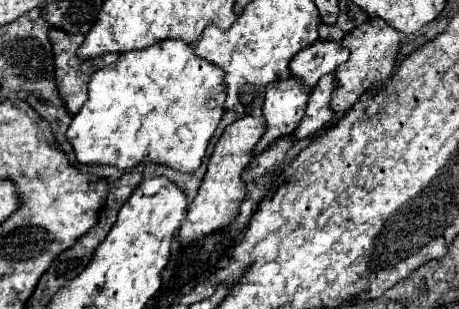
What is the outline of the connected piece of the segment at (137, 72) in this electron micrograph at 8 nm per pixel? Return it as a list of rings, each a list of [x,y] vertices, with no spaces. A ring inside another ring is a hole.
[[[161,40],[161,42],[157,42],[157,44],[153,44],[153,46],[145,48],[145,50],[131,50],[131,52],[121,54],[115,64],[105,66],[105,68],[97,70],[91,76],[91,80],[89,80],[89,100],[73,116],[71,126],[67,130],[67,138],[69,138],[69,142],[71,142],[71,146],[73,146],[75,154],[77,154],[77,160],[83,162],[83,164],[115,164],[121,170],[129,170],[129,168],[137,166],[139,162],[159,162],[159,164],[175,166],[175,170],[191,172],[191,170],[197,170],[201,166],[201,160],[203,160],[205,150],[207,150],[207,144],[209,144],[209,140],[211,140],[211,136],[213,136],[213,132],[215,132],[215,128],[217,128],[217,124],[219,124],[219,120],[221,120],[221,116],[225,112],[223,100],[225,100],[225,72],[219,66],[215,66],[215,64],[207,62],[205,58],[197,56],[193,44],[187,44],[183,40]],[[209,96],[215,98],[215,102],[217,102],[215,108],[207,108]]]

